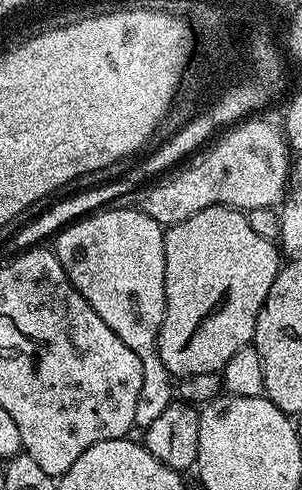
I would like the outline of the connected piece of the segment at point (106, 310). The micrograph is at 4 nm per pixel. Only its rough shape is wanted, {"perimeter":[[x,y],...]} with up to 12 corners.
{"perimeter":[[104,207],[54,252],[98,319],[150,375],[143,431],[174,404],[158,351],[165,226]]}

